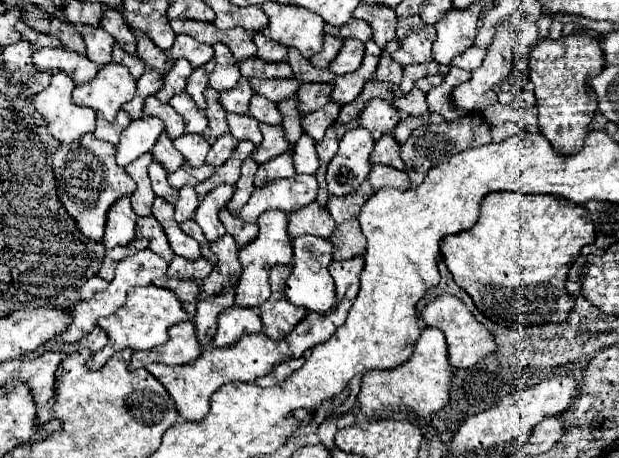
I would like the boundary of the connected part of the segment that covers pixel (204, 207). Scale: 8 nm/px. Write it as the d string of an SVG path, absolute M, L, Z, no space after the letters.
M230 185L216 187L214 191L210 191L210 193L200 201L200 205L198 205L198 209L196 209L194 221L202 227L204 237L206 237L210 243L216 241L216 239L220 239L220 237L226 233L224 227L222 227L222 223L220 223L220 219L218 219L218 213L220 213L220 209L230 201L232 193L234 193L234 187L230 187Z

